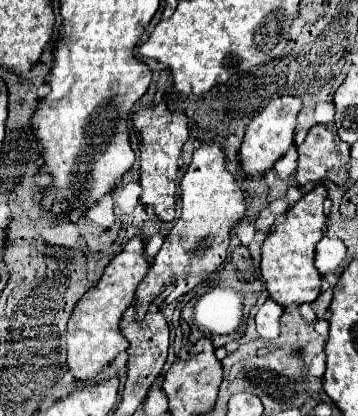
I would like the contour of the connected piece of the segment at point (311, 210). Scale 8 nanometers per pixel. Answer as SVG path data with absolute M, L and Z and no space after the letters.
M316 185L310 193L306 193L294 207L290 207L284 215L284 221L274 225L268 239L262 245L262 279L266 283L268 295L280 307L288 307L292 303L312 303L320 295L320 273L314 267L314 249L316 243L324 235L326 215L322 211L322 203L326 199L326 187Z

